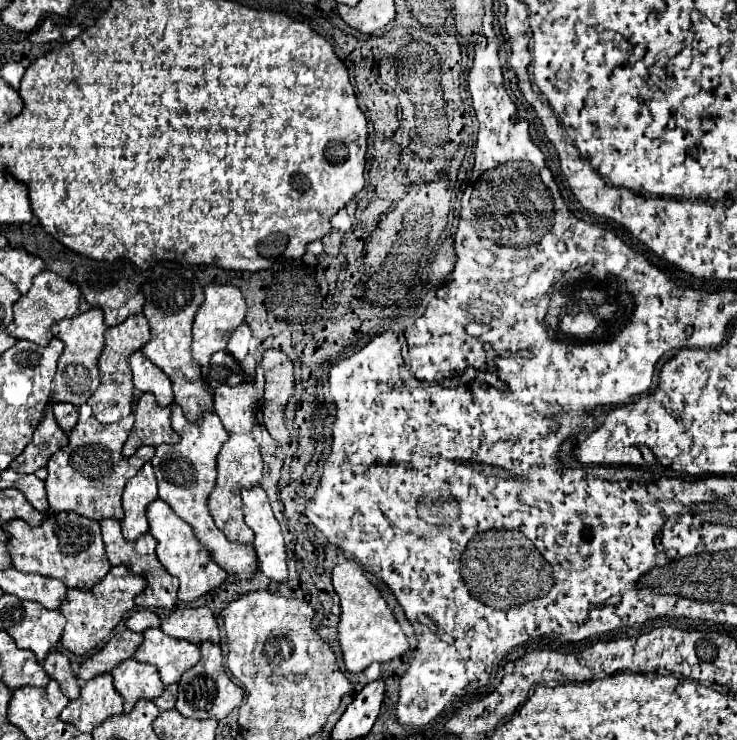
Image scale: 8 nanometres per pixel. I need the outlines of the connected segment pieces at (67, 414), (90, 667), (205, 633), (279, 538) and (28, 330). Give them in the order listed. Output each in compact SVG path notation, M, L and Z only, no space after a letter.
M54 404L52 408L54 408L54 416L56 416L56 422L60 424L60 428L64 432L70 432L78 422L78 408L70 406L70 404Z
M124 630L112 636L112 640L108 640L108 644L104 648L100 648L96 654L92 654L90 658L86 658L80 664L78 676L80 680L92 680L100 674L112 672L120 662L128 660L134 656L136 648L142 644L144 636L136 634L132 630Z
M182 608L168 614L160 614L162 630L178 640L188 640L192 644L220 642L218 626L210 608Z
M256 486L242 490L244 520L254 530L254 548L258 552L262 572L274 582L286 582L286 546L280 524L276 522L266 492Z
M46 270L34 278L28 294L20 296L20 300L14 304L14 322L6 328L6 332L40 346L48 346L48 342L54 338L50 326L54 322L60 322L62 318L76 316L78 304L80 304L80 288L64 280L62 276Z

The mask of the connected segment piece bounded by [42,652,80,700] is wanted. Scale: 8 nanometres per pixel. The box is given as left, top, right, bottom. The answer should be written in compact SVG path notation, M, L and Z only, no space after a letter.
M50 652L48 658L42 662L46 674L56 680L62 688L62 692L70 698L76 700L80 696L80 684L78 678L74 676L72 668L70 668L70 660L62 654L62 652Z

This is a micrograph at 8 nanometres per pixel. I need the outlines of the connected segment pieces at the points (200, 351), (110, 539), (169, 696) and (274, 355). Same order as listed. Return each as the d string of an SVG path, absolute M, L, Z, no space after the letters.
M212 282L204 288L204 294L206 294L206 300L198 308L198 314L196 314L196 320L194 320L194 326L192 326L192 334L194 334L192 354L194 354L194 360L200 366L206 366L214 352L226 350L226 344L228 344L232 332L246 318L246 302L244 302L244 298L242 298L242 294L236 286L222 286L222 284Z
M106 520L106 522L100 522L100 526L102 526L102 536L104 536L104 544L106 544L106 556L108 556L110 564L112 566L126 564L134 574L142 574L146 578L146 590L142 592L142 598L136 598L136 606L154 608L154 610L172 610L172 606L176 606L176 602L178 602L178 598L176 598L178 578L170 576L164 570L164 566L158 562L154 536L152 534L144 534L136 542L128 542L128 540L122 538L118 520Z
M170 684L170 686L166 686L166 690L164 690L158 698L154 698L152 702L154 702L160 710L170 710L170 708L174 708L176 698L178 698L178 686L176 686L176 684Z
M266 350L262 356L264 378L264 426L278 442L288 442L290 432L284 422L284 406L294 400L294 364L280 350Z

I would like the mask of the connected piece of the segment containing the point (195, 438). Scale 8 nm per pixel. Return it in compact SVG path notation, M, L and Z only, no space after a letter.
M172 404L172 426L182 436L182 442L168 446L156 446L156 454L152 458L152 466L158 480L158 494L164 502L168 502L180 518L196 528L198 540L212 550L212 556L222 568L228 572L238 572L242 580L250 578L250 568L256 562L254 550L238 550L234 542L228 542L224 532L216 528L214 518L208 510L208 498L212 488L216 486L216 456L228 440L228 432L224 430L220 418L214 412L206 412L200 422L190 422L184 418L178 404Z

